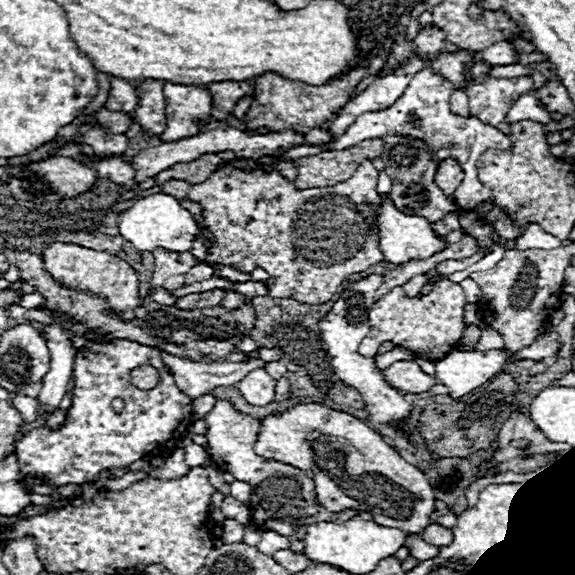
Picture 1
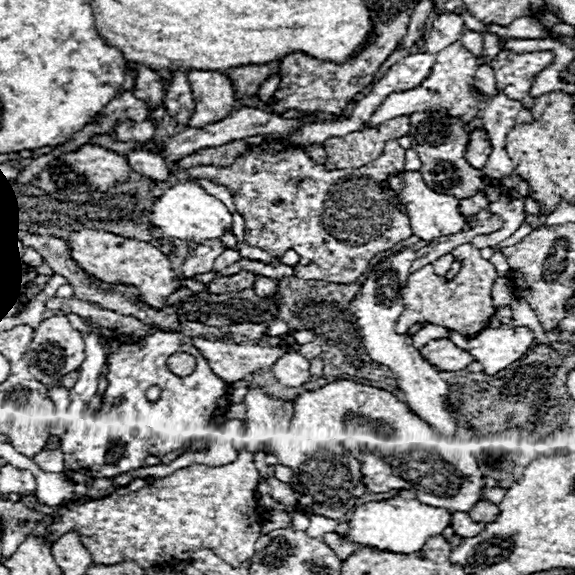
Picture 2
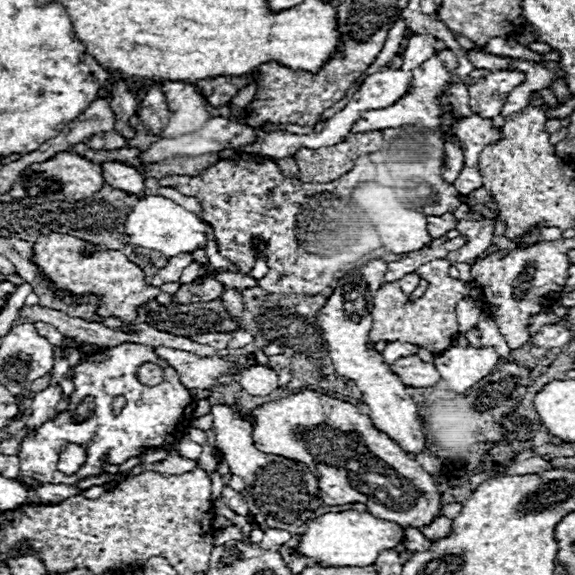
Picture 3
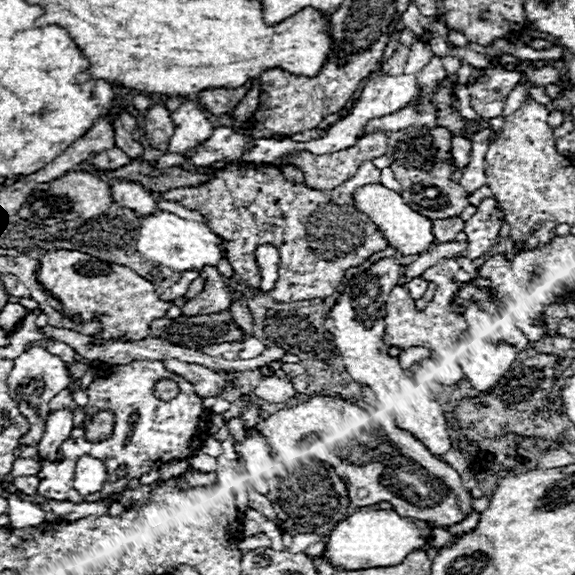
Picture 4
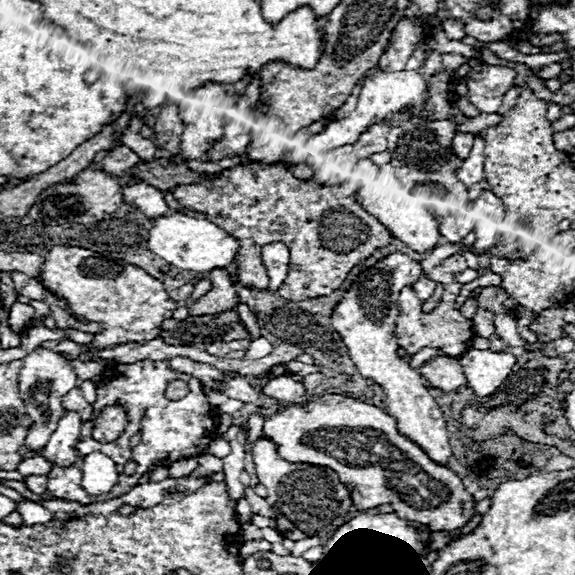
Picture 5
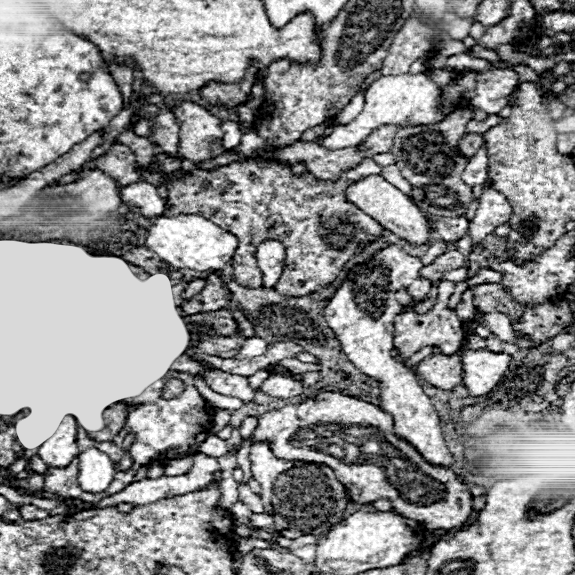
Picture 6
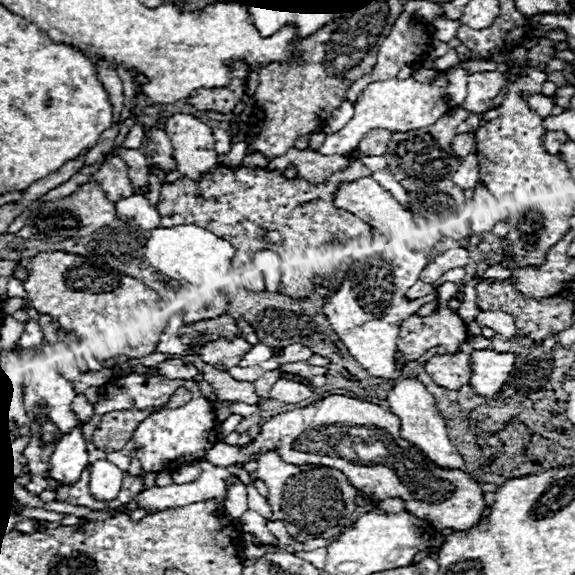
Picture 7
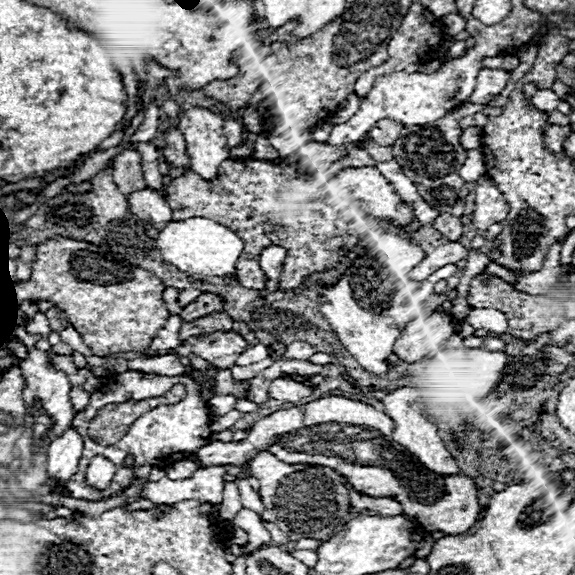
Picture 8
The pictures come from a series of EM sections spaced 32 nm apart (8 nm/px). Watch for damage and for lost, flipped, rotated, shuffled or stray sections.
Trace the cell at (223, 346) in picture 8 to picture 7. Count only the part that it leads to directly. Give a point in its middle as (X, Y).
(227, 353)

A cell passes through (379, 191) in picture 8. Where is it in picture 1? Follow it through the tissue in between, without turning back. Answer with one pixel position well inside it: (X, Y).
(403, 237)

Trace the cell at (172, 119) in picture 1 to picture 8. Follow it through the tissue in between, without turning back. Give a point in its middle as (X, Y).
(208, 149)

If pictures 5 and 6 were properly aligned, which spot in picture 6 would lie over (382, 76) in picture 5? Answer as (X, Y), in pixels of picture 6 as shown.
(387, 78)

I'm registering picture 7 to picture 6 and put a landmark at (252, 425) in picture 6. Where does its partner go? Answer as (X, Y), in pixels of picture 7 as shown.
(259, 431)

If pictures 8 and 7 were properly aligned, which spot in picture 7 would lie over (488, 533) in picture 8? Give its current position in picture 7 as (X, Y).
(495, 528)

